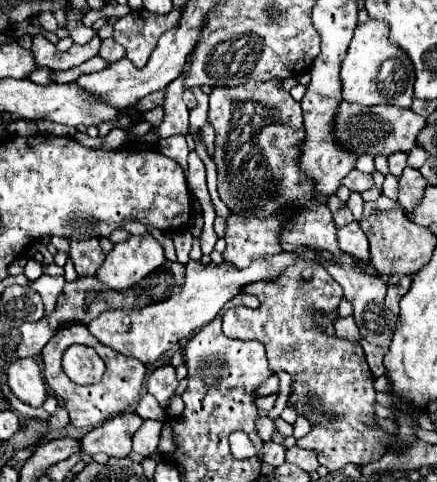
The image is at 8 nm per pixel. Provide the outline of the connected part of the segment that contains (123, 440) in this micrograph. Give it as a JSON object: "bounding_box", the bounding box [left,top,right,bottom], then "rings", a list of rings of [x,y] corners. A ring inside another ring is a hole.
{"bounding_box":[82,413,144,457],"rings":[[[138,413],[112,417],[82,437],[82,451],[88,455],[106,453],[110,457],[126,457],[132,451],[132,435],[142,423],[144,421]]]}

